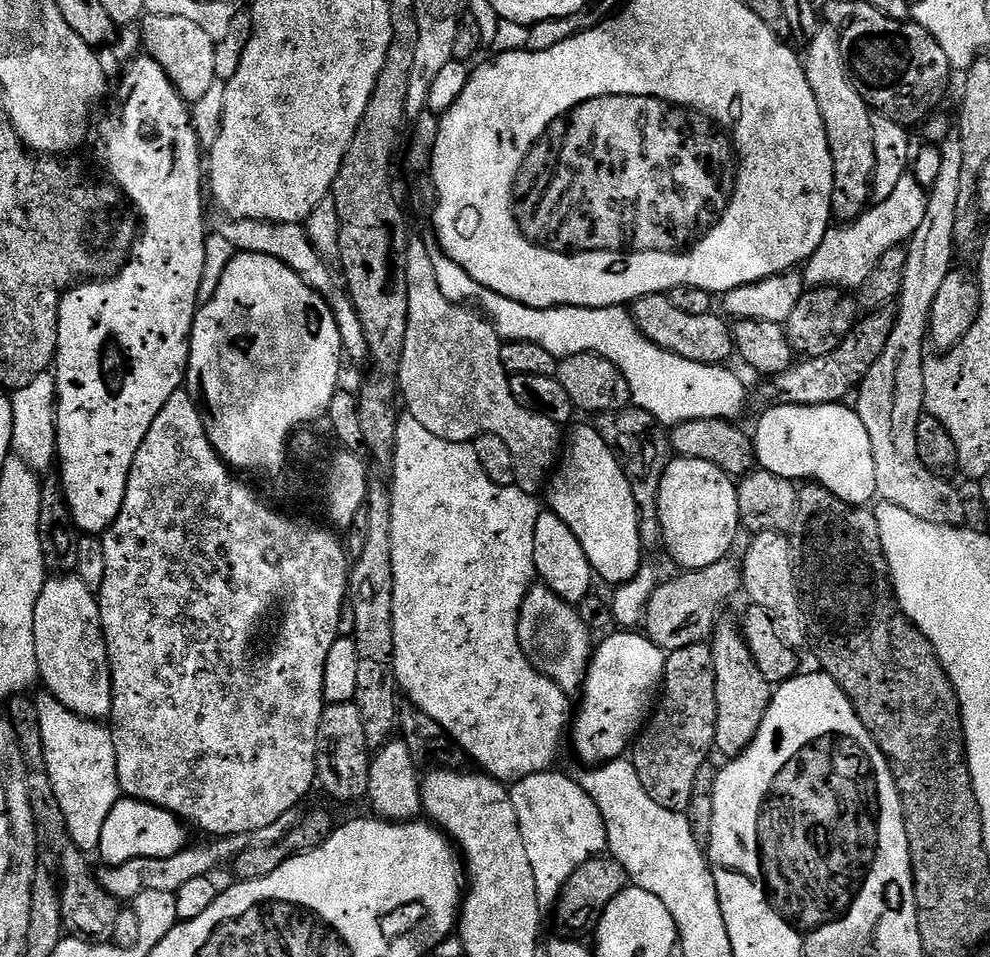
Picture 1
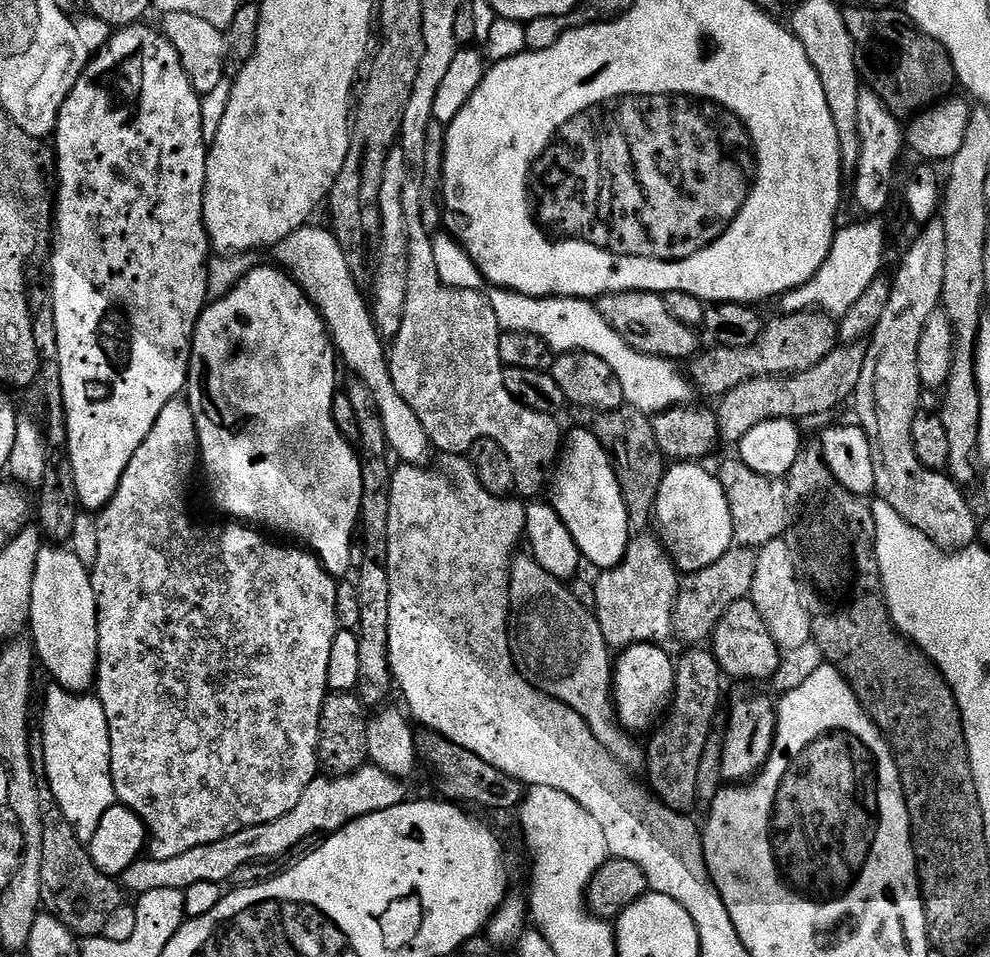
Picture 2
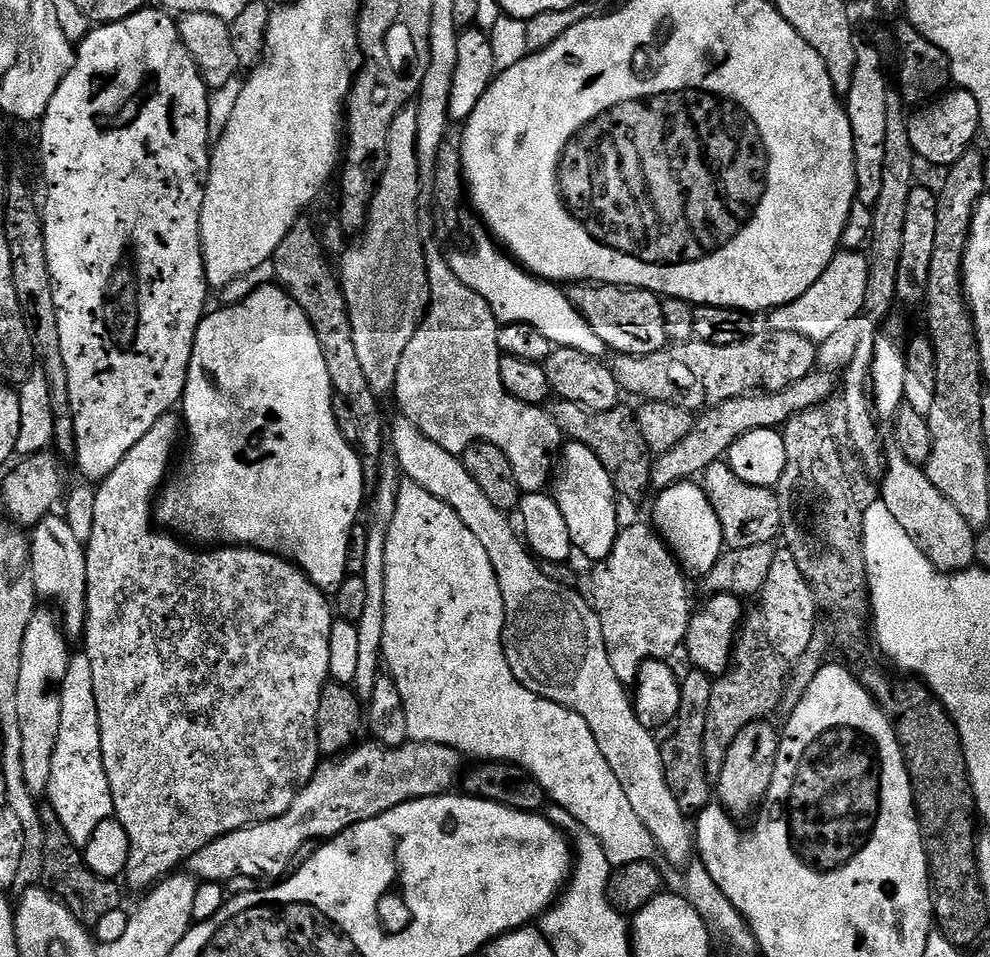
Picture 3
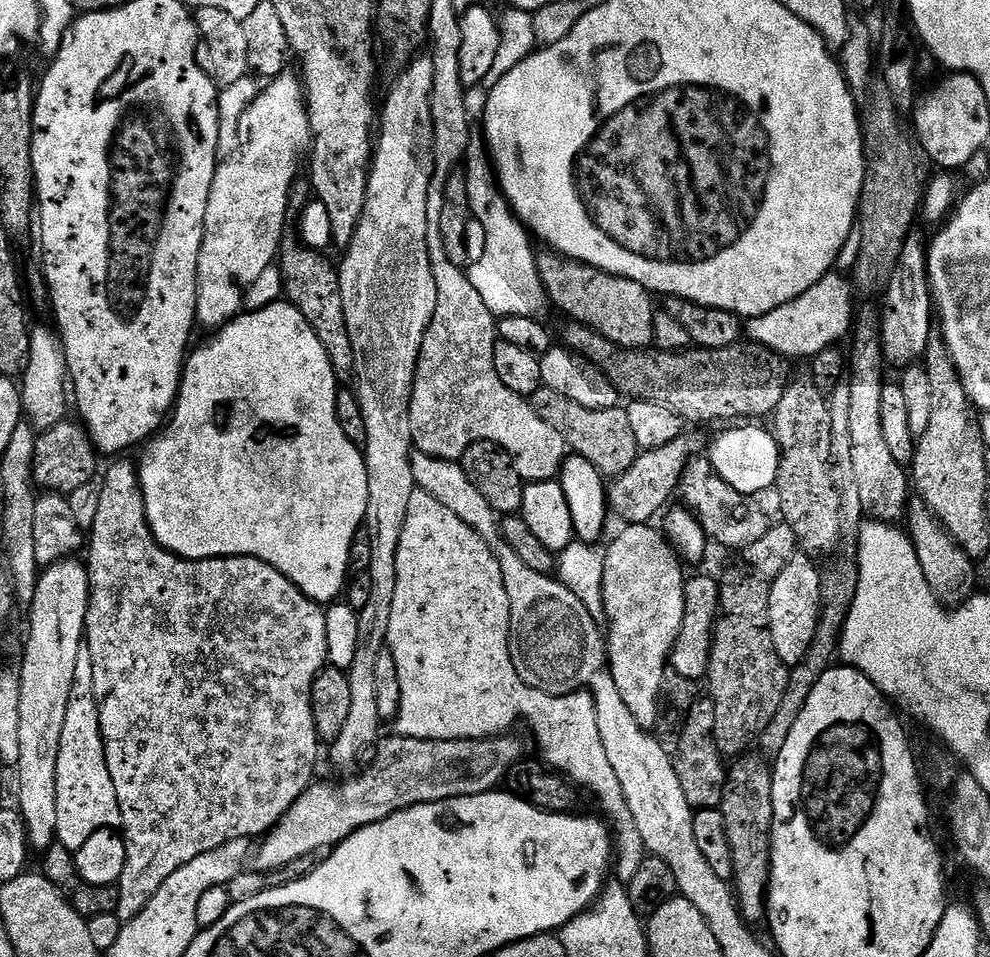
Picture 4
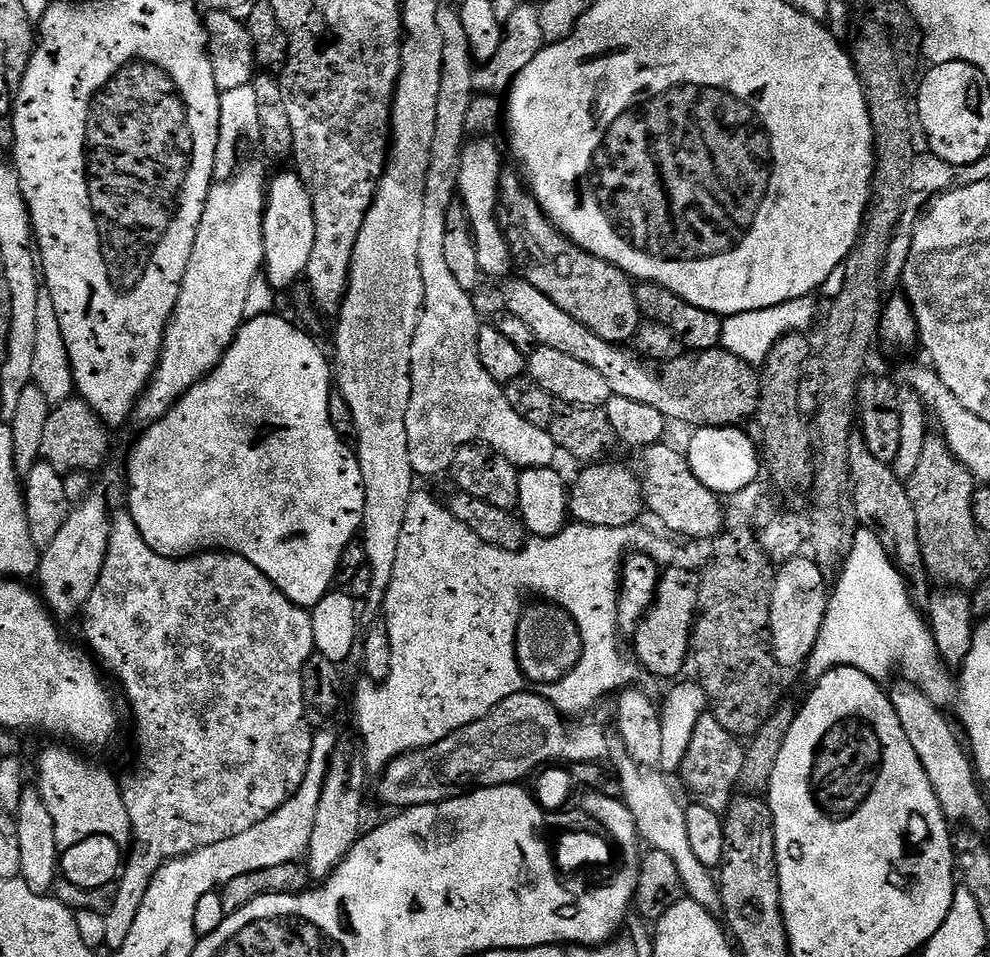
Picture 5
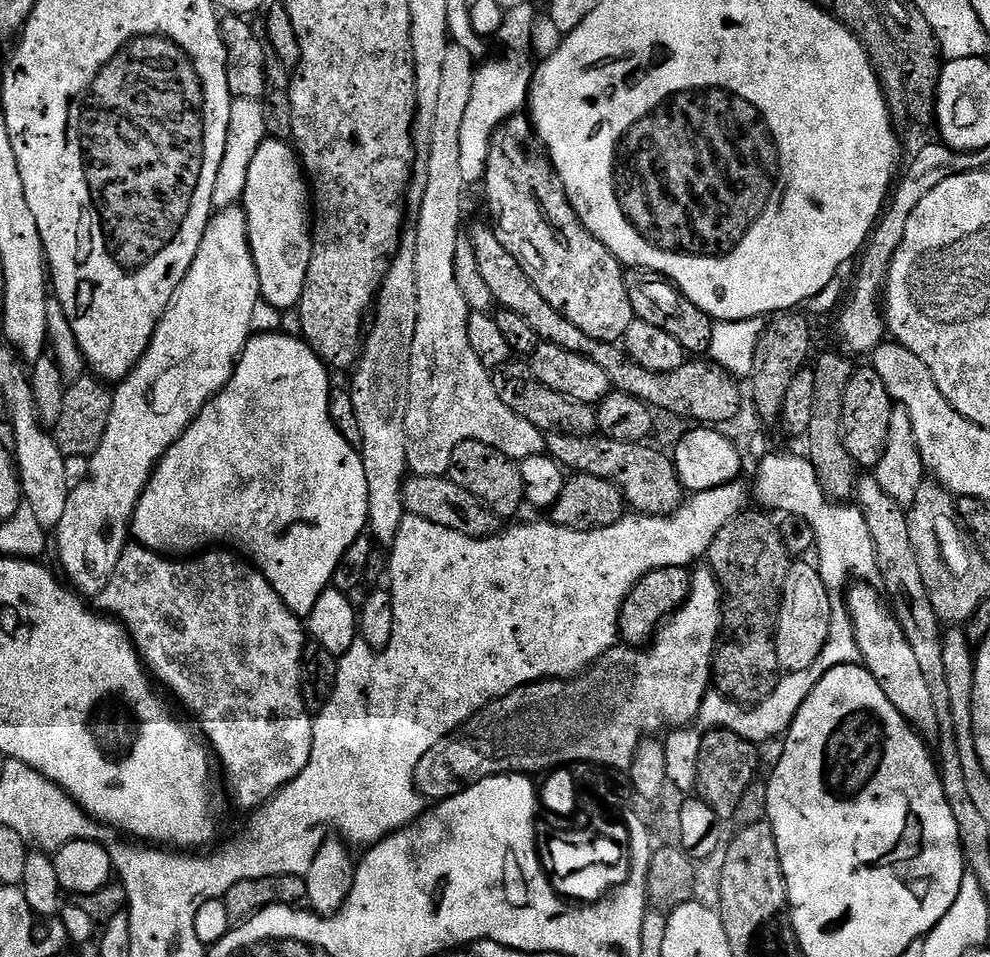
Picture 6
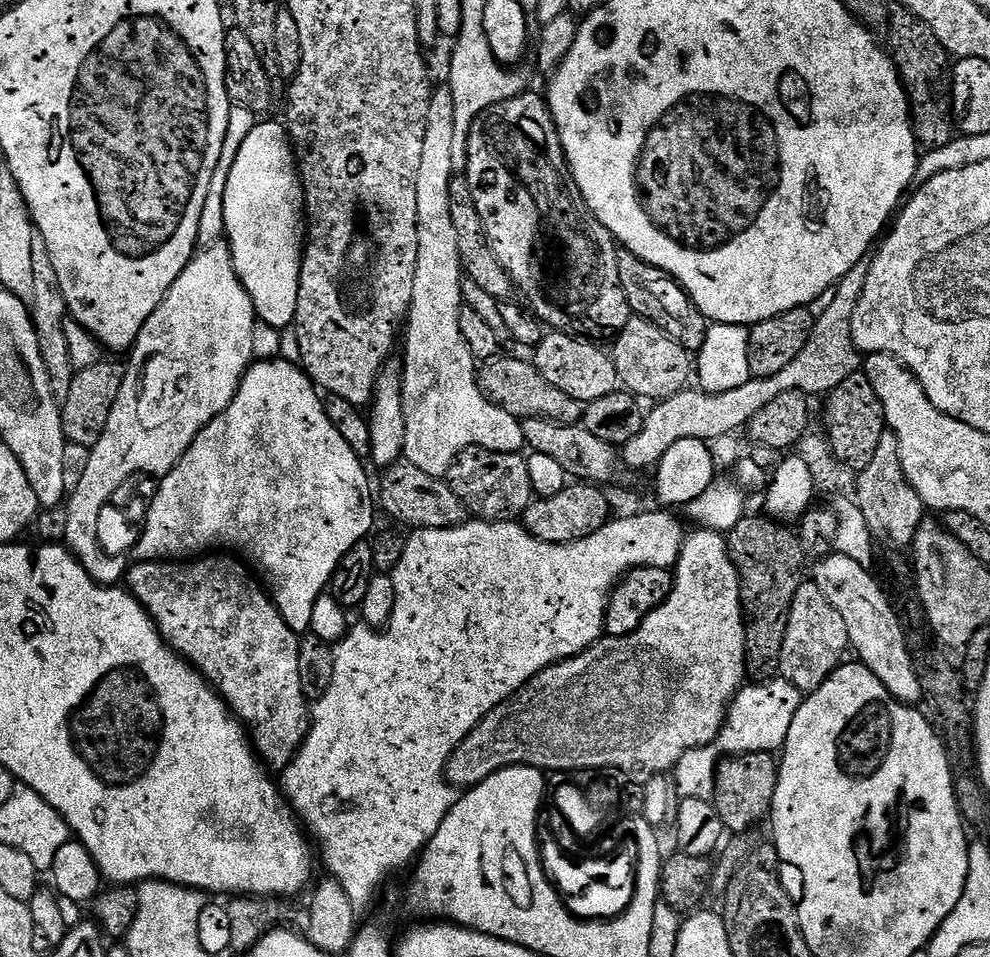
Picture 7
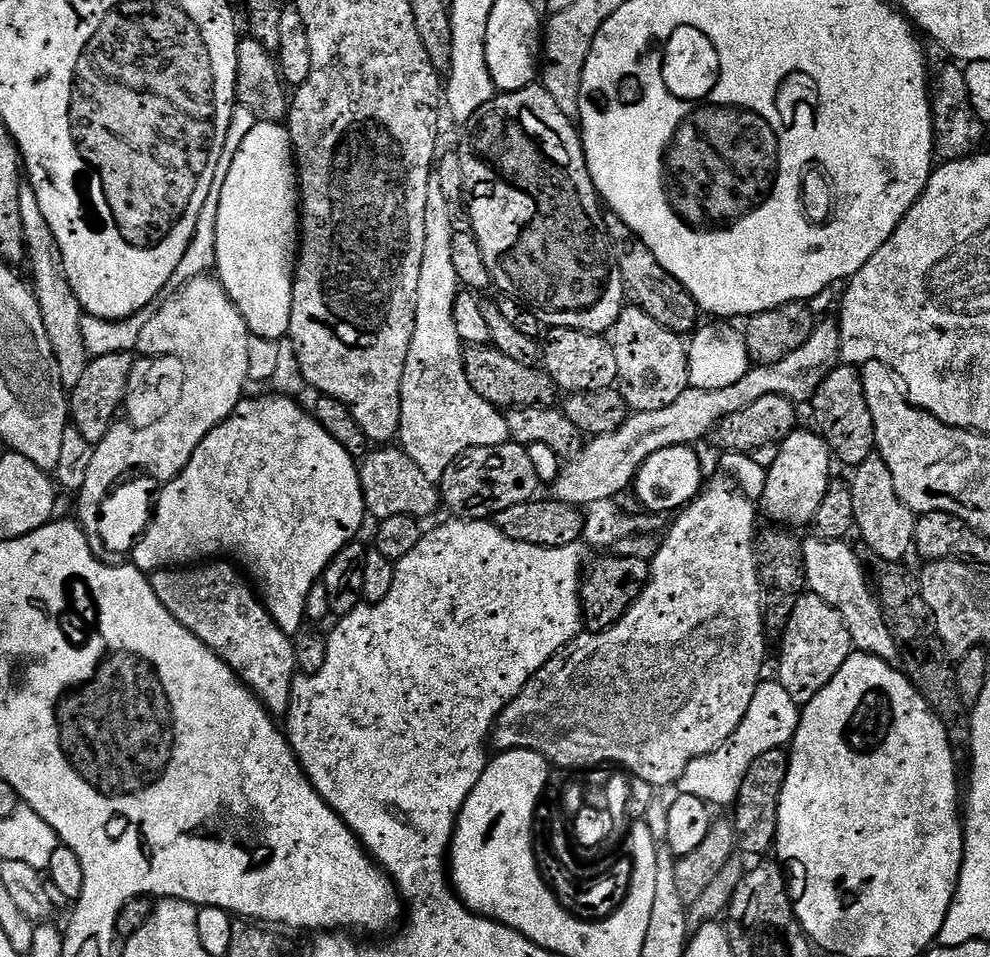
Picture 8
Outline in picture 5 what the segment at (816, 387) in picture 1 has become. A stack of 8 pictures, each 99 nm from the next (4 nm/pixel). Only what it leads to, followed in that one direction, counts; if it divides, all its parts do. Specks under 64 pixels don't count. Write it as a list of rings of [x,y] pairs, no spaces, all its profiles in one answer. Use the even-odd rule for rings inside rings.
[[[592,462],[580,472],[580,477],[570,484],[570,516],[577,524],[590,526],[606,526],[607,528],[630,528],[637,523],[640,515],[645,515],[646,505],[642,491],[642,480],[635,471],[632,472],[624,464],[608,464],[609,462]]]

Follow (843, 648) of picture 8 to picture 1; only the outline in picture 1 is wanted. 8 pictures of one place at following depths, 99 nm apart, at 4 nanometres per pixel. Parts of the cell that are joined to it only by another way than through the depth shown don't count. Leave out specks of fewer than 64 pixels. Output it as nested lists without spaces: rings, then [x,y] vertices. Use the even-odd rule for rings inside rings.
[[[758,532],[751,539],[742,559],[743,591],[748,591],[755,607],[770,614],[770,622],[774,622],[778,638],[782,638],[788,648],[803,649],[808,639],[808,627],[800,609],[800,591],[796,589],[791,539],[783,532]]]

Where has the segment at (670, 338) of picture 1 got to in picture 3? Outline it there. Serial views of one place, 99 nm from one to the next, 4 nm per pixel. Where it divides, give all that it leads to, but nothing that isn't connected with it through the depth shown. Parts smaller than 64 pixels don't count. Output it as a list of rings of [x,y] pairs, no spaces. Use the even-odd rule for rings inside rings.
[[[576,282],[567,289],[568,300],[590,322],[590,330],[602,338],[607,349],[621,356],[649,356],[669,347],[668,332],[662,322],[661,297],[644,288],[625,288],[622,284],[597,284],[595,282]]]

